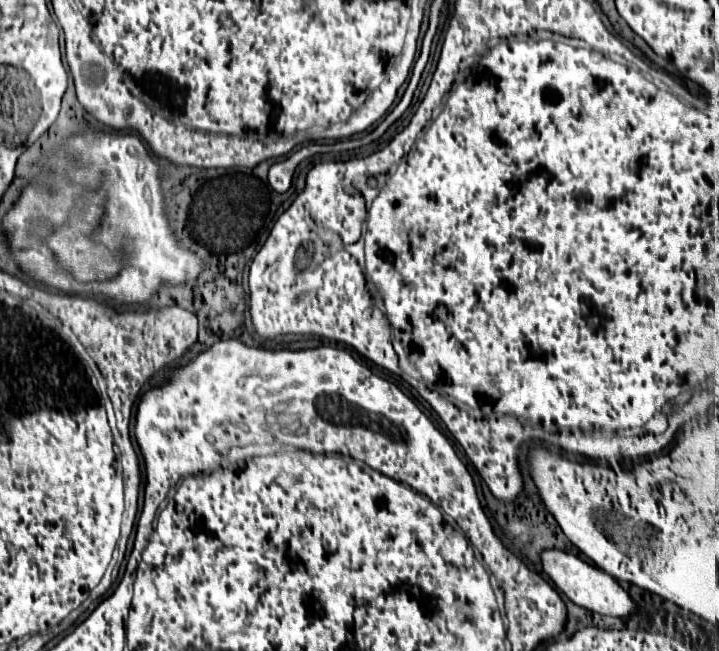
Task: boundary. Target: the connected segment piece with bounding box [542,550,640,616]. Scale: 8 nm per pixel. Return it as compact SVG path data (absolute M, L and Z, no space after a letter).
M544 550L542 568L574 604L578 604L590 612L598 612L598 614L606 614L606 616L632 616L632 614L640 612L640 608L630 598L630 594L610 574L580 560L574 554L568 554L562 550Z

